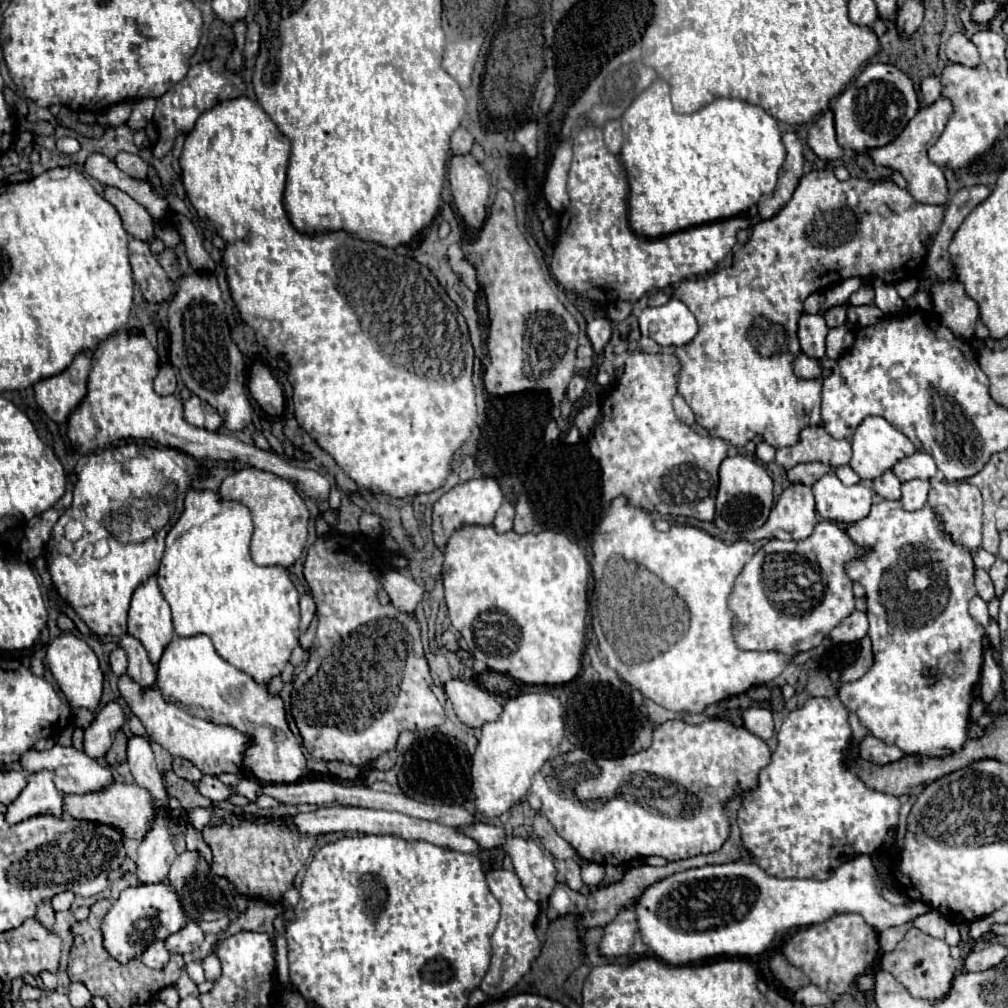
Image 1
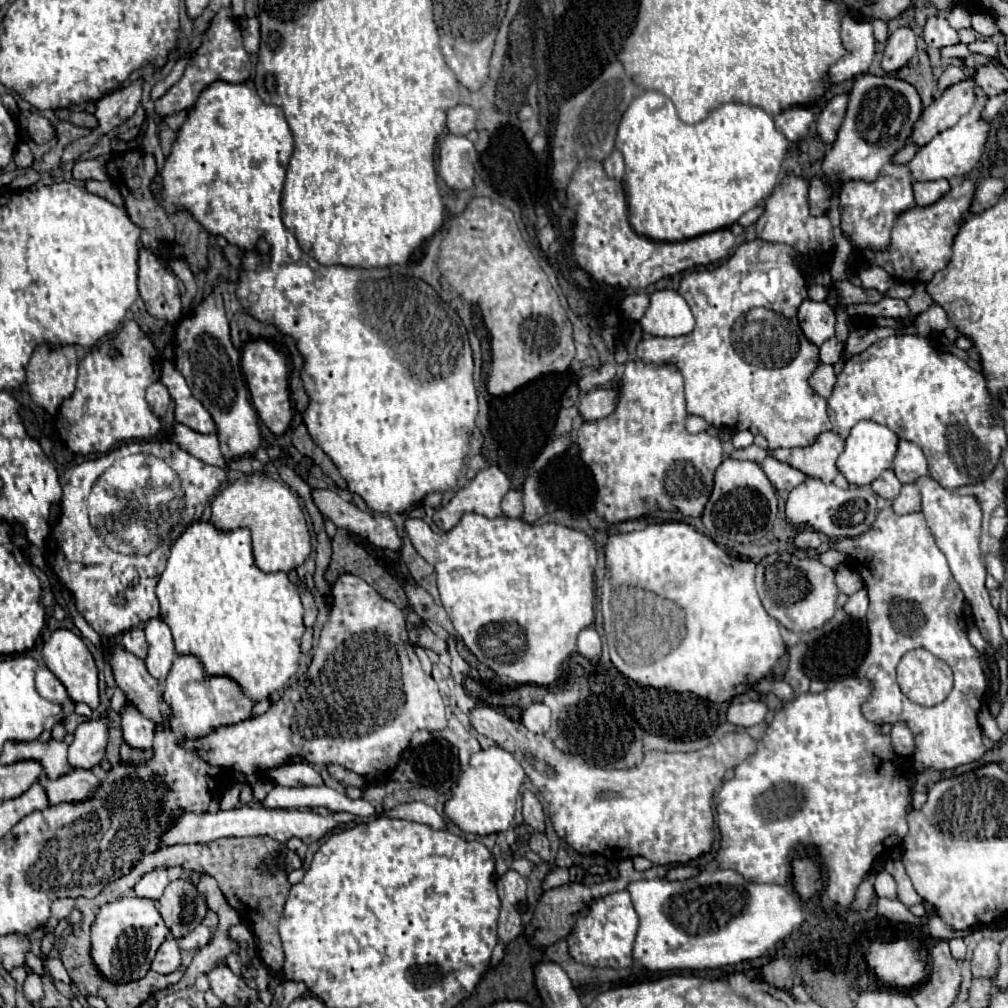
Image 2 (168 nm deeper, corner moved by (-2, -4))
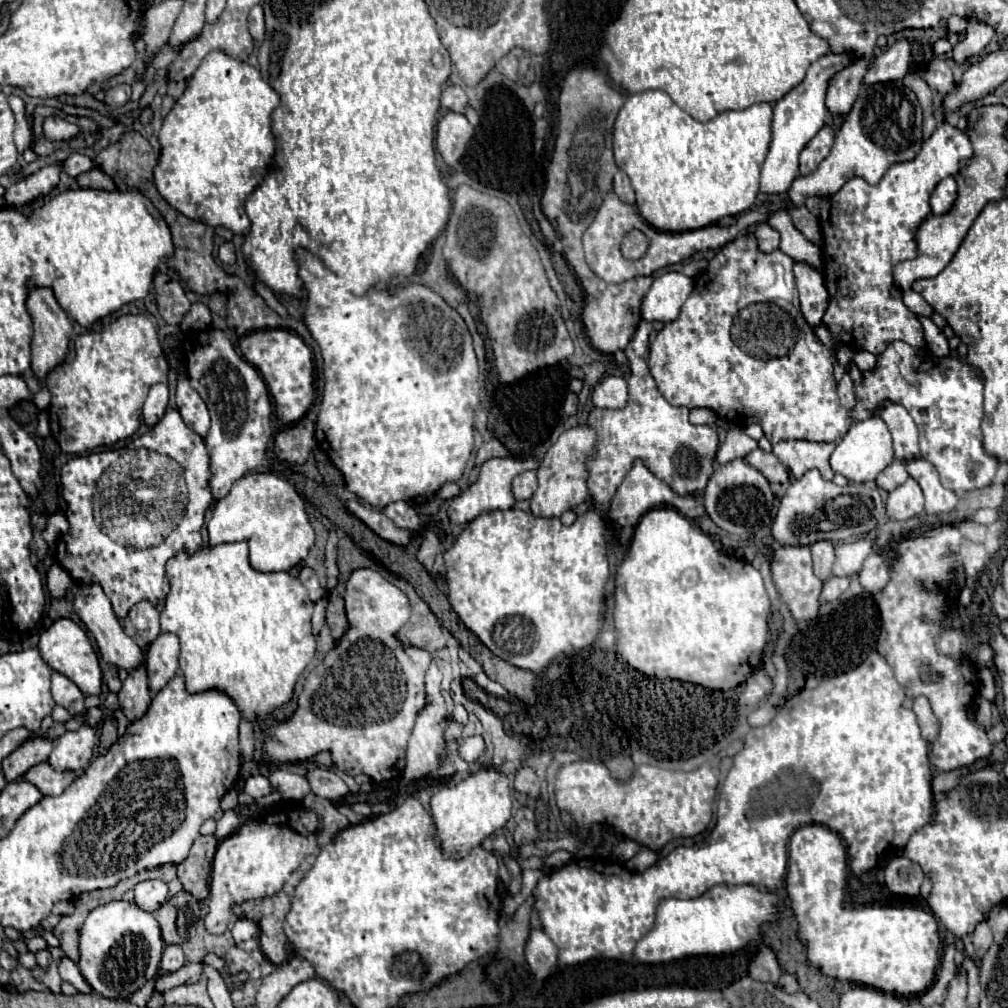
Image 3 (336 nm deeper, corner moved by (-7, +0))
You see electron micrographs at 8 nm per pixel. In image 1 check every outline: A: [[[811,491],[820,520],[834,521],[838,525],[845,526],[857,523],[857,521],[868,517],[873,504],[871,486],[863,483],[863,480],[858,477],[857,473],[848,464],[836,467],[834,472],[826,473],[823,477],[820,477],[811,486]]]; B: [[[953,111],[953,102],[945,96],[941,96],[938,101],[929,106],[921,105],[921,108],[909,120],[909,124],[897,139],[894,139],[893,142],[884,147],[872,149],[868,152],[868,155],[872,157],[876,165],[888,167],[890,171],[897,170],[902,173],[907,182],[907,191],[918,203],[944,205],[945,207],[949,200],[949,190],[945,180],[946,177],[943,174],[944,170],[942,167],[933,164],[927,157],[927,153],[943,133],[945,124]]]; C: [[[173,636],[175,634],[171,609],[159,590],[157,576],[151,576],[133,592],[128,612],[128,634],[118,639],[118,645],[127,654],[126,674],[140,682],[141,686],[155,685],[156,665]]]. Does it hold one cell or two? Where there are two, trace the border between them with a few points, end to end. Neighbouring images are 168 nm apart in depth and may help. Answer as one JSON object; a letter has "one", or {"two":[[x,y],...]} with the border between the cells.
{"A":{"two":[[834,471],[834,474],[844,484],[850,485],[862,482]]},"B":"one","C":{"two":[[128,634],[132,634],[143,645],[149,660],[155,666]]}}

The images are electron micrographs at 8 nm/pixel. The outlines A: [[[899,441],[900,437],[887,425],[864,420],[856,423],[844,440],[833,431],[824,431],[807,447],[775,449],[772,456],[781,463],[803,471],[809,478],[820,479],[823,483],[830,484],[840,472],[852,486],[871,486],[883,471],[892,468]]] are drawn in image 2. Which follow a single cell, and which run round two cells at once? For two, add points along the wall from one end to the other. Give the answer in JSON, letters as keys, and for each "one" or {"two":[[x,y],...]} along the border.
{"A":{"two":[[844,440],[843,450],[836,459],[836,466],[839,471]]}}

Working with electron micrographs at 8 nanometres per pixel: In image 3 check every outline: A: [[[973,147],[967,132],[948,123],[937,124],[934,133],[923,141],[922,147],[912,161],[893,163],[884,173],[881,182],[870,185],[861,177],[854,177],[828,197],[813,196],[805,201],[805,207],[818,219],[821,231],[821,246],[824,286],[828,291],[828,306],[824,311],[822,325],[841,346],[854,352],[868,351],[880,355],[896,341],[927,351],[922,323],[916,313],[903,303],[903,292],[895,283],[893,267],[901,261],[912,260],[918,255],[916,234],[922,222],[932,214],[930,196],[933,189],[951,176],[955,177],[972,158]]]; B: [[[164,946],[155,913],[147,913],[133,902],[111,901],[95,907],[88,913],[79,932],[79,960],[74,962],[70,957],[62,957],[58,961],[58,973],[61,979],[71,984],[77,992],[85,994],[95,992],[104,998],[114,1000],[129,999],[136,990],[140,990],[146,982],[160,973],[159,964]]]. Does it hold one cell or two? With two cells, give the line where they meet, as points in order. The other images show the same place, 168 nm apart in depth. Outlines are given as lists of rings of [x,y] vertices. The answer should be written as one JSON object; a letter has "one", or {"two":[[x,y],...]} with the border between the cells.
{"A":"one","B":{"two":[[77,962],[79,973],[92,991]]}}

